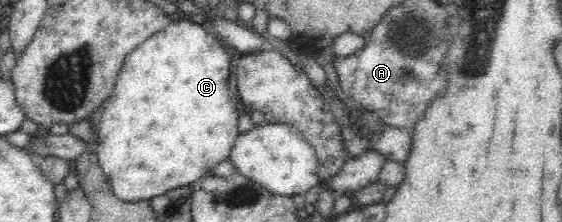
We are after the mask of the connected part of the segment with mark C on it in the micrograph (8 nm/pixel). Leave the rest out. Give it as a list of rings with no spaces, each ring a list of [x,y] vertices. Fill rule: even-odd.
[[[173,17],[167,26],[152,34],[145,42],[142,42],[125,57],[121,72],[117,77],[116,86],[104,102],[103,114],[98,124],[98,132],[94,143],[94,150],[98,157],[98,163],[102,168],[105,178],[112,186],[112,191],[117,198],[124,201],[149,200],[154,196],[163,194],[166,190],[177,188],[177,186],[190,185],[199,177],[205,176],[209,170],[217,166],[218,162],[228,158],[231,145],[240,133],[238,127],[238,113],[231,99],[231,86],[229,86],[229,74],[231,74],[232,60],[227,53],[227,49],[221,40],[213,33],[207,32],[205,28],[196,23],[191,23],[188,19]]]

